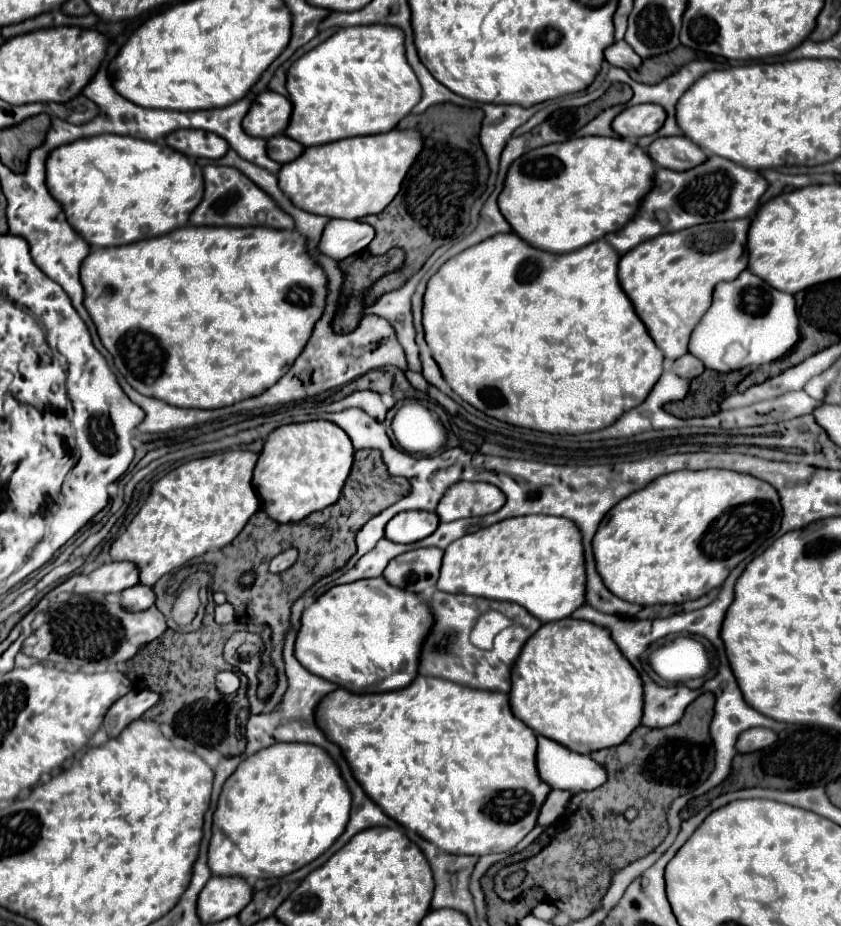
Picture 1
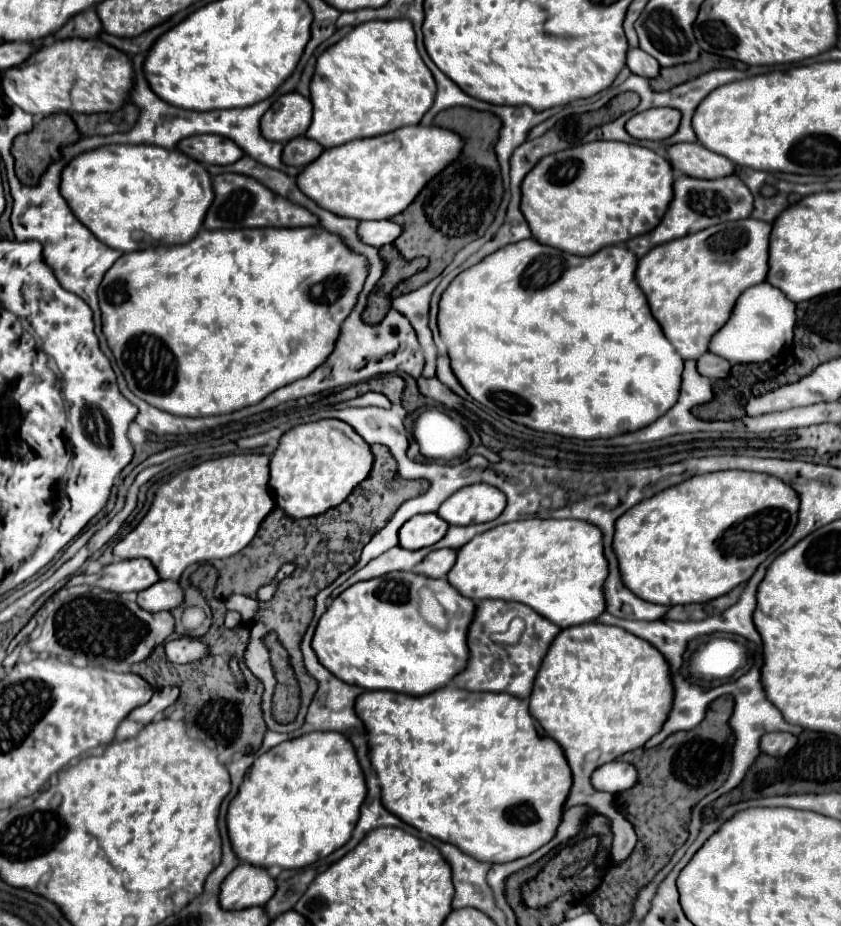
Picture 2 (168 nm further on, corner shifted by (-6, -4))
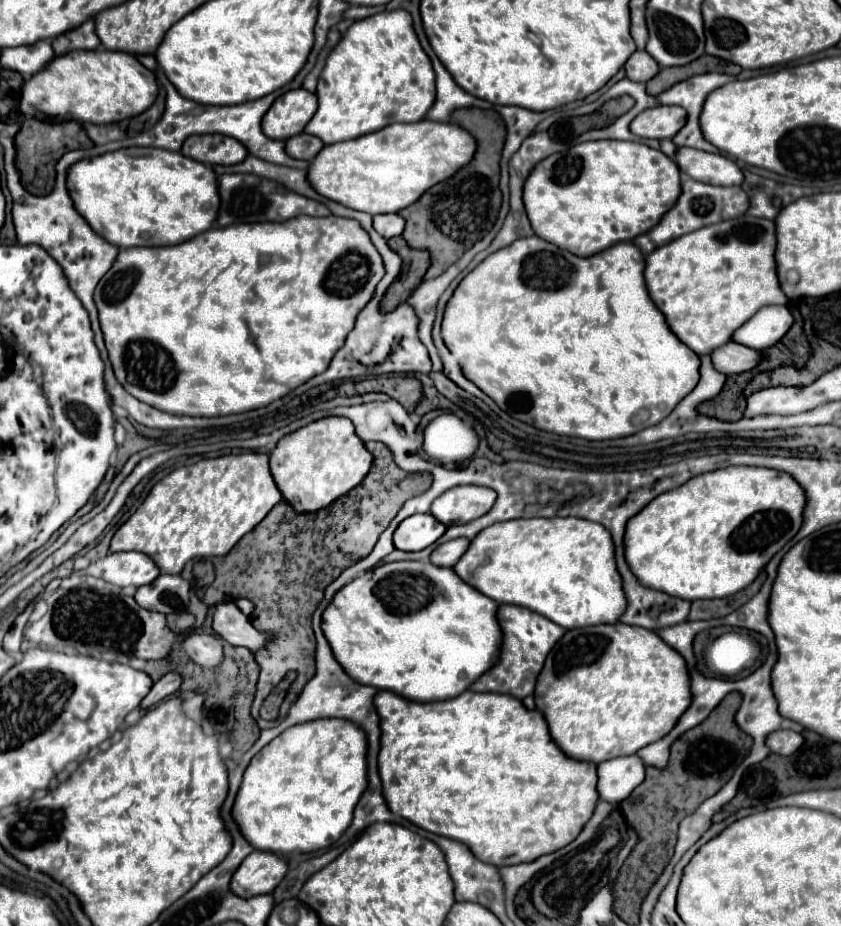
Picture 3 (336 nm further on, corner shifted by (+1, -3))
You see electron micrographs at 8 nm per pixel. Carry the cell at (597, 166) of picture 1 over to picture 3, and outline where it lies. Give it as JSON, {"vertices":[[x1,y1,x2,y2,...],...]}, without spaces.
{"vertices":[[597,140,571,146,567,152,551,154,541,160,523,184,523,204,535,236,569,250,577,256,591,256,617,242,629,242,651,230,661,216,671,210,681,194,677,164,663,152,639,142]]}

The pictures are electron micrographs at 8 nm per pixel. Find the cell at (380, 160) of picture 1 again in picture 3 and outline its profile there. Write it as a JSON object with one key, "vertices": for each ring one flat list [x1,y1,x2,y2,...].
{"vertices":[[421,120,415,124,391,124,379,132,371,132,355,140,323,146,323,150,315,156,315,160,309,166,307,180,311,188,317,190,321,196,335,200,347,208,367,214,391,214,413,204,435,182,441,182,443,178,455,174,459,166,465,166,473,158,473,152,475,140,471,138,471,134,467,134,467,130,463,130,457,124,431,120]]}

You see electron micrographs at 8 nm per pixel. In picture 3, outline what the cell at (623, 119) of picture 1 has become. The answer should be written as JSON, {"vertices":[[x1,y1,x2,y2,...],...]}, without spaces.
{"vertices":[[655,106,631,120,631,132,641,138,673,138,685,126,685,116,681,106]]}

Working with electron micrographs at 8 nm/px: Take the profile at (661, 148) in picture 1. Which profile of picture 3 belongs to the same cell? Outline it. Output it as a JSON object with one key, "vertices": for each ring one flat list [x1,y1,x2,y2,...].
{"vertices":[[677,148,675,162,681,174,687,174,693,180,699,180,705,184,737,186,743,182,741,168,733,160,721,154,713,154,697,148]]}

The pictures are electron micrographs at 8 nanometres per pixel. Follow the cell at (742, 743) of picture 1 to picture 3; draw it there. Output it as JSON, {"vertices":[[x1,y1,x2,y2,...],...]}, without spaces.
{"vertices":[[777,730,767,736,765,744,771,752,781,754,781,756,789,756,803,744,803,736,793,730]]}

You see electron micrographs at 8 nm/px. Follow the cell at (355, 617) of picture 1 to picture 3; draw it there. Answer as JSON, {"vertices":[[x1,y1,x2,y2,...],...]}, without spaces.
{"vertices":[[391,562,387,566,375,568,373,572,365,572,363,576,355,578,347,586,343,586,335,594,331,604,325,608,323,620,321,620,321,630,323,630,323,634,325,634,325,638,327,638,329,646,331,646,333,656,337,658,341,668,351,678,355,678,355,682,373,686,377,690,395,692,395,694,399,694,399,696,403,696,407,700,435,702,435,700,455,698,457,694,467,690,467,686,479,676,479,672,489,670,493,666,495,654,499,654,499,626,495,626,495,606,497,606,497,602,483,596,481,592,477,592,469,584,463,584,463,580,459,576,455,576,455,572,451,568,437,568,437,566,431,566,429,562,425,562,425,564,423,562]]}

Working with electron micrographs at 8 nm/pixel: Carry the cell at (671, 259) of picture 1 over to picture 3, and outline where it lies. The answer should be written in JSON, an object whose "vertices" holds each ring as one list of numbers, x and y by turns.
{"vertices":[[739,216,707,228,699,228,667,246,655,248,645,258,645,284,651,300,667,320,669,330,695,354,709,354,711,350,729,342,731,334,747,320,759,306,787,304,775,272,775,224,765,218]]}

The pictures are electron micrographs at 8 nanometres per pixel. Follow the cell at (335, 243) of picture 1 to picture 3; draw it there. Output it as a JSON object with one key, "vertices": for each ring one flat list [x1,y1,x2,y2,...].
{"vertices":[[379,214,379,216,373,216,373,228,385,240,389,240,391,236,399,236,403,232,405,220,399,214]]}

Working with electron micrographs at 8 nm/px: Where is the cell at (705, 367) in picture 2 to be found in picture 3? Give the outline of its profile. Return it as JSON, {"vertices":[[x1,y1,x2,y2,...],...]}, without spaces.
{"vertices":[[727,342,725,346,719,346,719,350,711,352,711,362,715,364,715,370,723,374,739,374,745,370,751,370,759,364,761,354,757,350]]}

